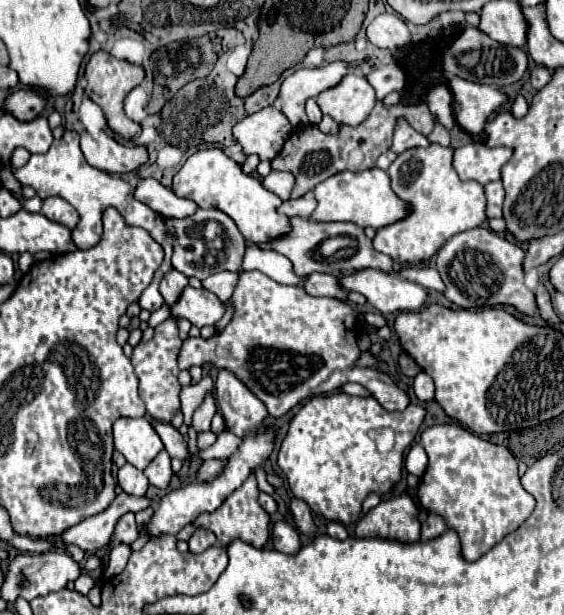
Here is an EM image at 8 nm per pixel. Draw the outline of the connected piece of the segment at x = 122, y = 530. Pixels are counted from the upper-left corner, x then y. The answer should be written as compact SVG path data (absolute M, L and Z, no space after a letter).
M129 512L129 514L125 514L125 516L117 522L113 538L115 538L117 542L125 542L125 544L133 544L133 542L139 538L139 526L137 526L137 522L135 522L135 514Z

